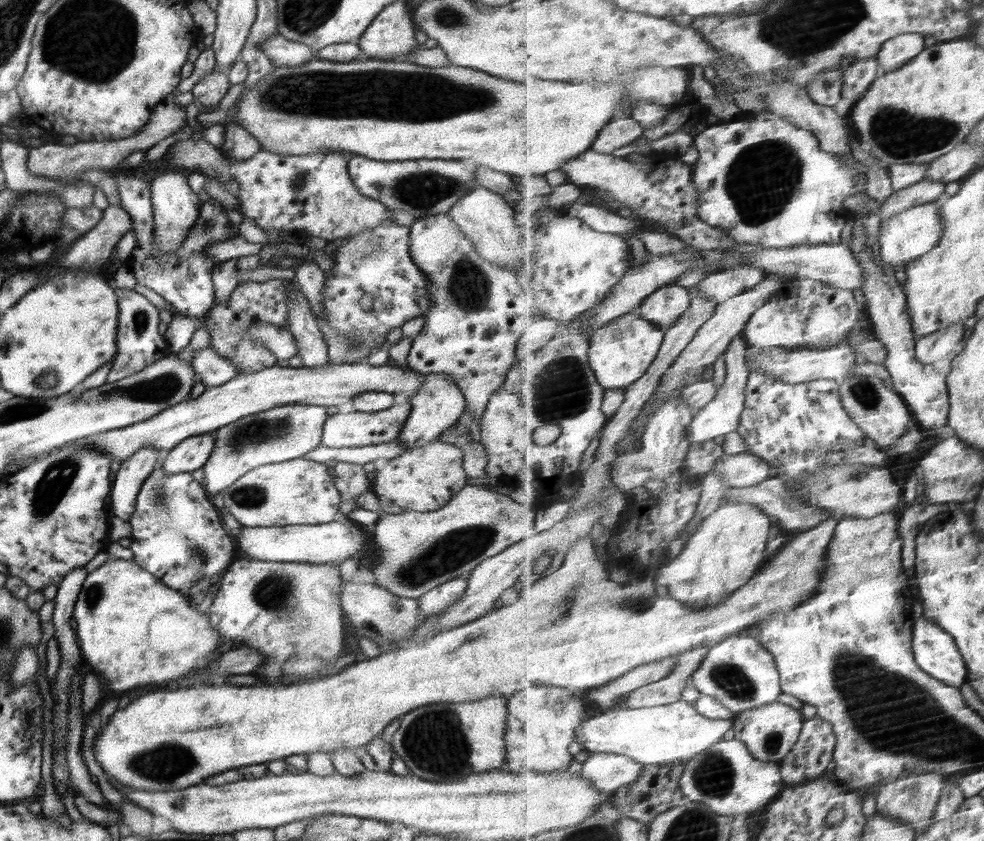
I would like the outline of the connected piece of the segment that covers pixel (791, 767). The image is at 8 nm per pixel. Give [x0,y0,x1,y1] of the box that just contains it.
[782,715,838,786]

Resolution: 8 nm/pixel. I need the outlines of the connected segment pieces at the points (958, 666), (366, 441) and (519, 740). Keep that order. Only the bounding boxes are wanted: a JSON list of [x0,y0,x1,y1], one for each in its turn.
[[914,612,968,687],[321,401,412,448],[506,685,589,772]]

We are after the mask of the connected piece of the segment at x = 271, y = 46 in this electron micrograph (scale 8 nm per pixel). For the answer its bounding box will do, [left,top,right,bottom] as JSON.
[260,33,314,67]

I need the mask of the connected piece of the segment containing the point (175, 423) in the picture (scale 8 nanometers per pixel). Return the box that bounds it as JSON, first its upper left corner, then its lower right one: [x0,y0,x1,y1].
[84,362,422,461]

